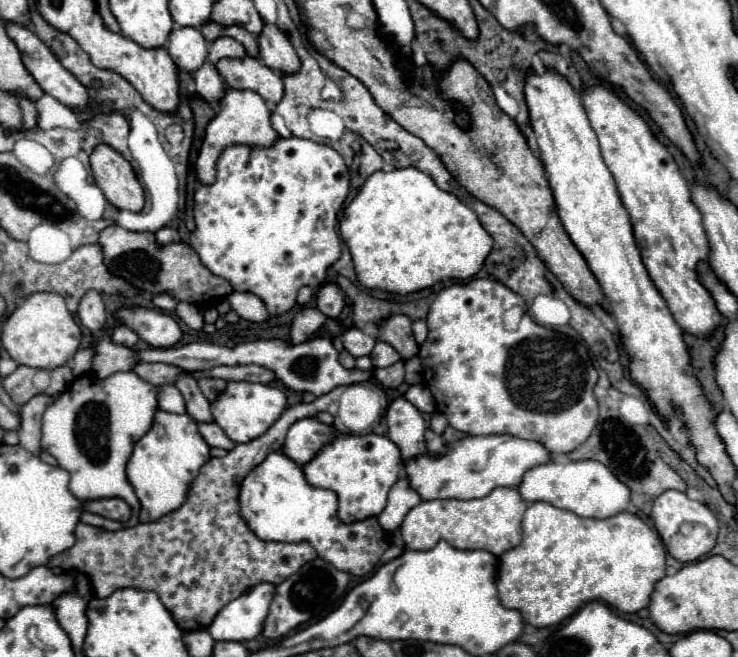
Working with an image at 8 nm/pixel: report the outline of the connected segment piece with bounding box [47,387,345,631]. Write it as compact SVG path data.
M335 387L333 391L317 397L313 403L287 407L265 435L253 439L251 443L237 445L225 457L211 457L191 483L185 503L161 519L119 531L79 523L75 529L77 541L71 547L71 557L67 549L51 557L47 565L61 567L63 571L81 571L99 599L109 597L113 591L123 587L153 591L183 631L207 629L219 609L245 593L249 587L257 583L279 585L297 573L307 561L317 557L315 549L307 541L275 543L257 539L239 513L239 485L235 483L241 483L245 475L269 453L281 451L283 439L295 421L315 417L319 411L327 411L337 417L339 397L343 391L345 387Z

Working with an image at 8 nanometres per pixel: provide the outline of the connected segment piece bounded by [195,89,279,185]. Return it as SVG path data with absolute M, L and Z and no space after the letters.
M227 89L223 99L219 101L217 115L207 123L205 139L201 143L201 149L199 149L199 155L195 161L197 179L203 185L211 185L211 181L215 181L215 161L217 161L219 153L229 145L235 145L235 143L257 145L257 147L273 145L279 139L279 135L273 131L269 117L271 117L271 111L259 93L249 91L249 89L243 89L243 91Z

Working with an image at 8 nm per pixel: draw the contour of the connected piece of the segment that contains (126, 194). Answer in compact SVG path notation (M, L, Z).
M101 143L89 155L93 179L105 193L107 201L117 209L141 211L145 203L143 187L127 159L121 157L113 147Z

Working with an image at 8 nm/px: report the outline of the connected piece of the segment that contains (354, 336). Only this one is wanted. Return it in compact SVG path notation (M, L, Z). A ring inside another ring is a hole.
M357 327L349 329L347 333L343 333L343 335L341 335L341 339L343 339L345 349L347 349L353 357L369 355L369 353L371 353L371 349L375 347L375 339L373 339L373 337L369 337L369 335L365 335L365 333L363 333L361 329L357 329Z

